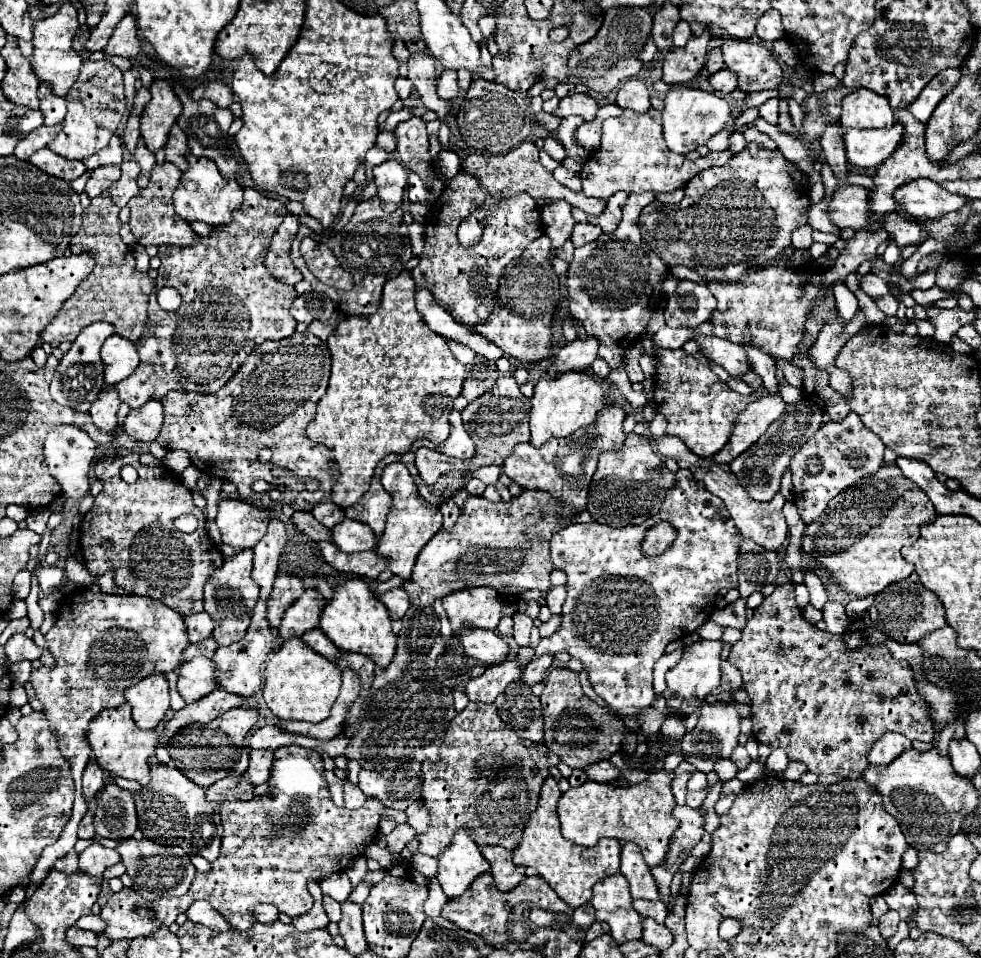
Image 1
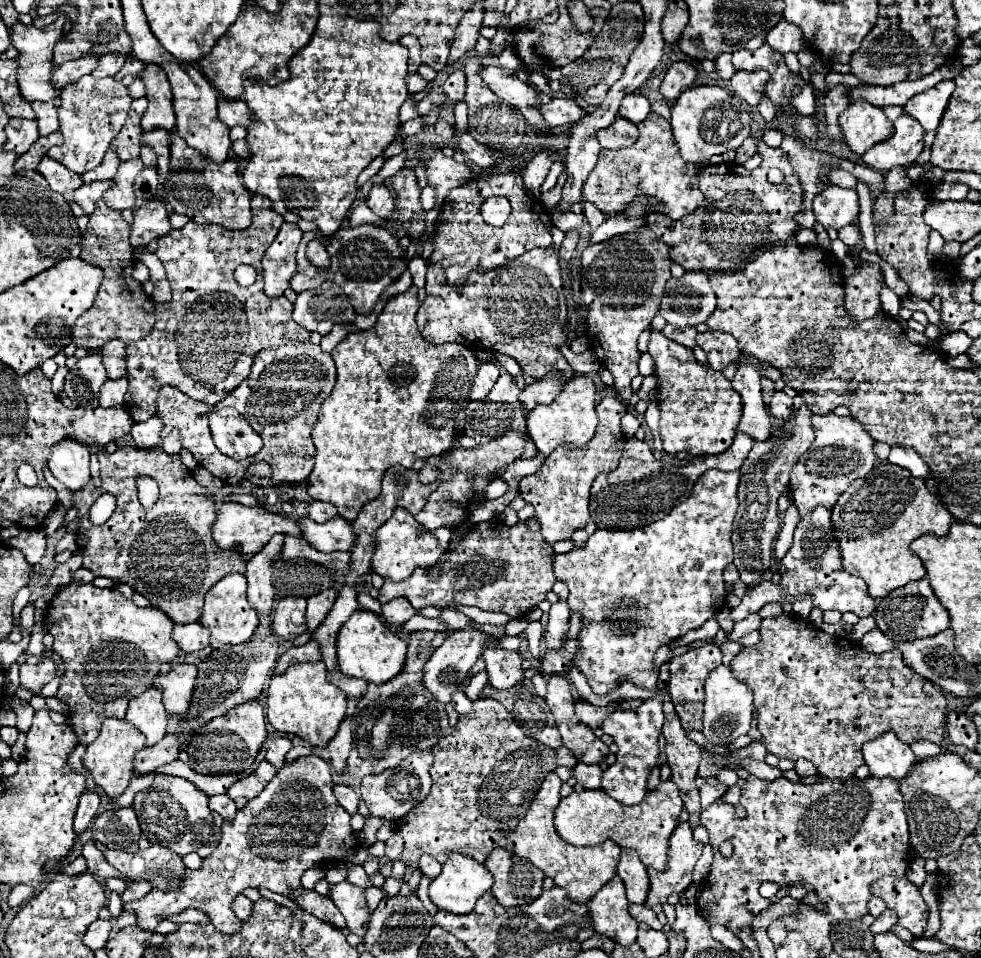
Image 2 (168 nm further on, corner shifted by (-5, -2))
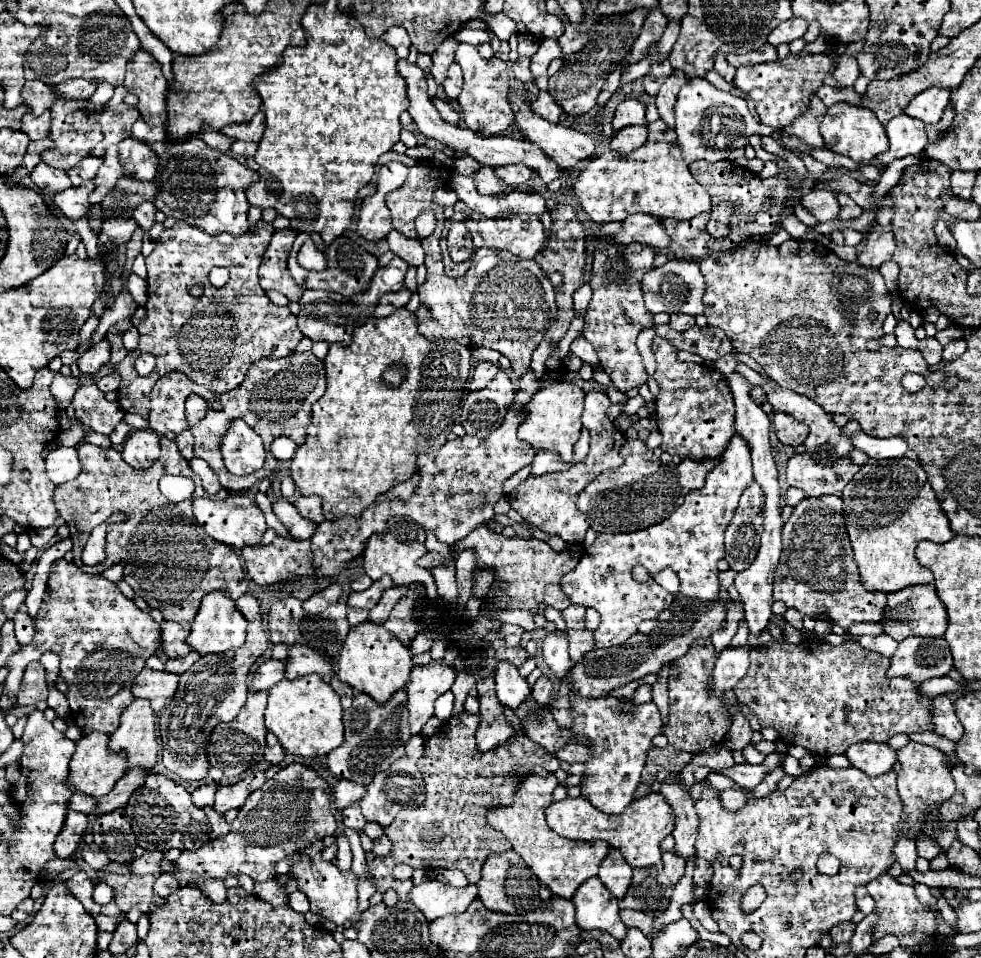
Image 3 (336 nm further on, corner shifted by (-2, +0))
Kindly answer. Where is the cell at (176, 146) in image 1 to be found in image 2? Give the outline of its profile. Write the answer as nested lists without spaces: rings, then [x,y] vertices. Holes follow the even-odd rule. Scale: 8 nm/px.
[[[166,130],[144,132],[140,136],[140,144],[150,146],[156,152],[156,156],[158,156],[158,160],[156,160],[158,176],[166,178],[170,174],[170,170],[168,170],[168,164],[170,164],[170,134]]]

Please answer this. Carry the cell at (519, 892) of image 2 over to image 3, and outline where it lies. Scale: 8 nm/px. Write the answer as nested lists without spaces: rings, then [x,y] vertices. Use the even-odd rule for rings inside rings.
[[[507,850],[503,854],[493,854],[487,858],[481,870],[481,880],[477,882],[479,888],[479,898],[489,910],[495,912],[505,912],[505,914],[525,914],[529,910],[539,908],[541,898],[539,898],[539,880],[535,878],[533,870],[515,854],[513,850]]]

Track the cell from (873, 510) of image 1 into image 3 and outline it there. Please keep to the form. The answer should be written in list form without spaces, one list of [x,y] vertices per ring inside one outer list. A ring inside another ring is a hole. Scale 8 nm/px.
[[[899,458],[887,464],[869,462],[861,466],[855,478],[845,486],[841,498],[853,558],[867,590],[889,594],[913,584],[933,582],[931,570],[917,562],[915,546],[919,540],[947,542],[953,530],[941,512],[925,470],[915,460]]]

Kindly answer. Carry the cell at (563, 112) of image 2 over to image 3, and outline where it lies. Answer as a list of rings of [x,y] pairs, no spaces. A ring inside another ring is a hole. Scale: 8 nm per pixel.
[[[539,92],[537,100],[531,106],[539,116],[543,116],[549,122],[559,122],[559,116],[563,114],[563,108],[551,98],[549,92]]]

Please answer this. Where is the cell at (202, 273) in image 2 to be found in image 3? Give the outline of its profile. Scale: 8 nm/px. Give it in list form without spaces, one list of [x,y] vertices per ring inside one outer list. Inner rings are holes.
[[[259,220],[253,230],[241,236],[207,236],[199,228],[187,226],[187,222],[177,222],[177,226],[163,230],[155,250],[147,256],[149,300],[145,304],[147,316],[137,326],[139,346],[117,366],[121,374],[117,402],[125,412],[147,418],[149,392],[171,370],[187,374],[193,382],[215,394],[223,394],[243,382],[255,360],[281,358],[295,350],[303,338],[295,314],[287,306],[273,304],[261,290],[257,278],[257,268],[273,232],[273,224],[265,220]],[[215,266],[231,270],[231,278],[223,288],[215,288],[209,282],[209,272]],[[193,286],[201,286],[203,296],[191,296],[189,290]],[[141,352],[157,358],[149,376],[135,372],[134,361]]]

